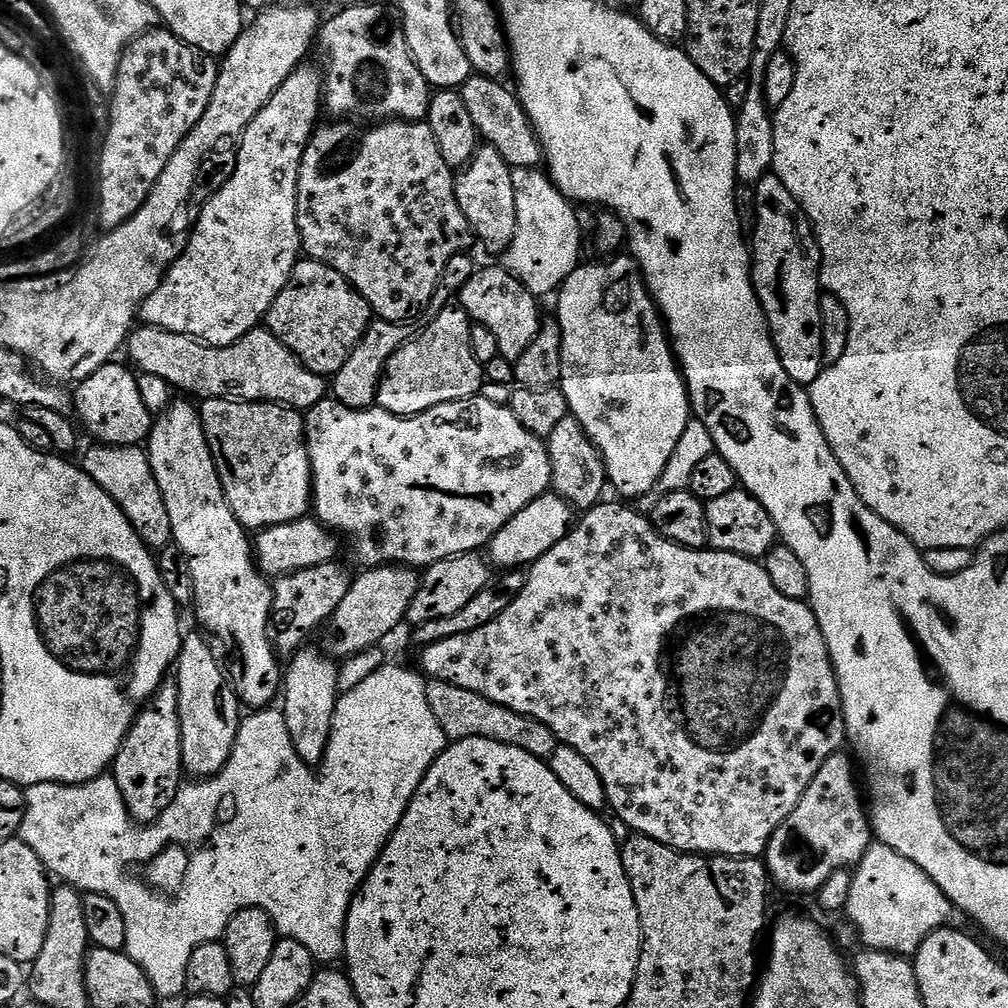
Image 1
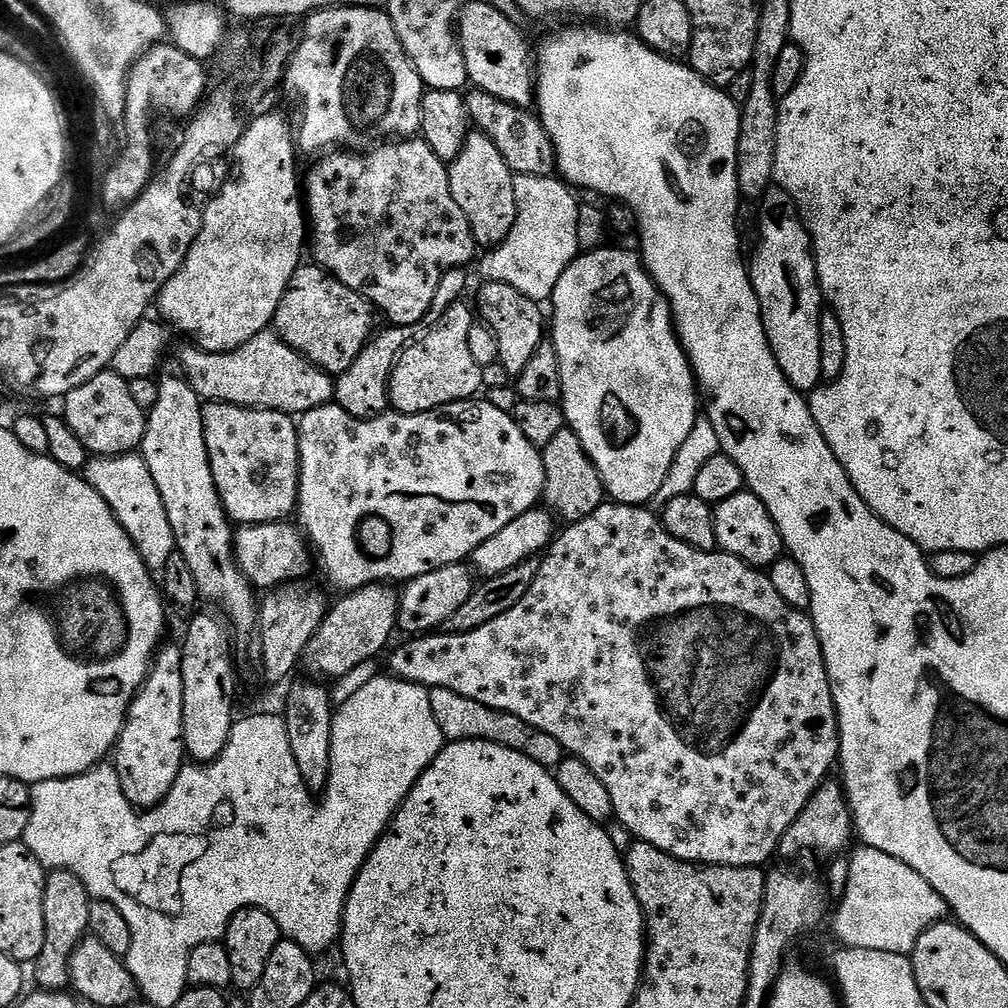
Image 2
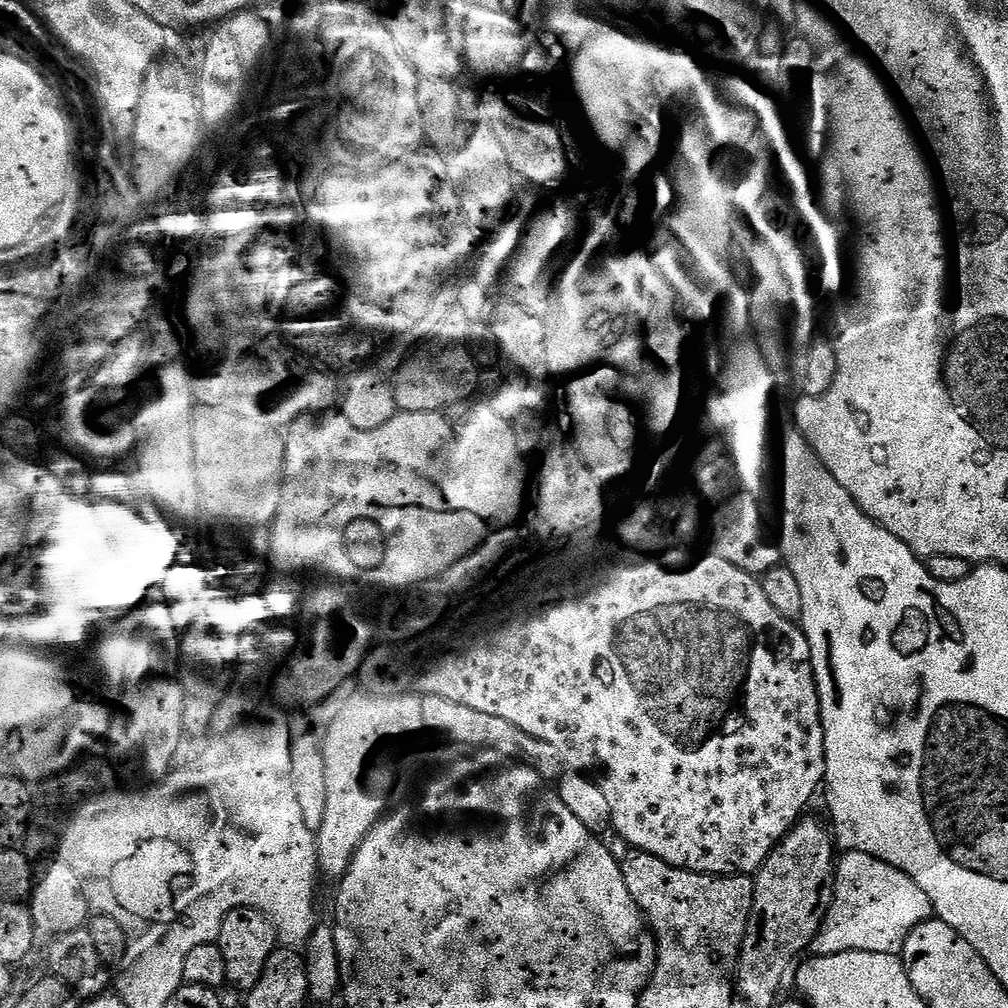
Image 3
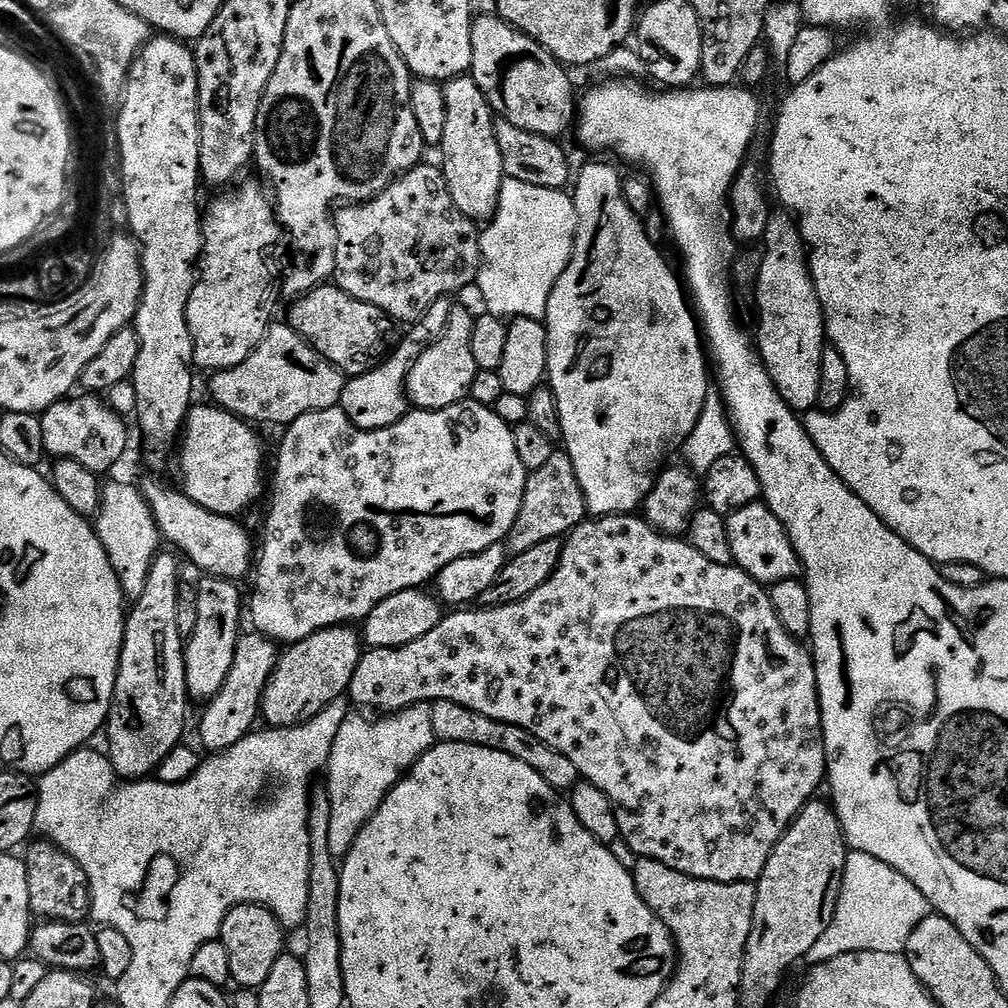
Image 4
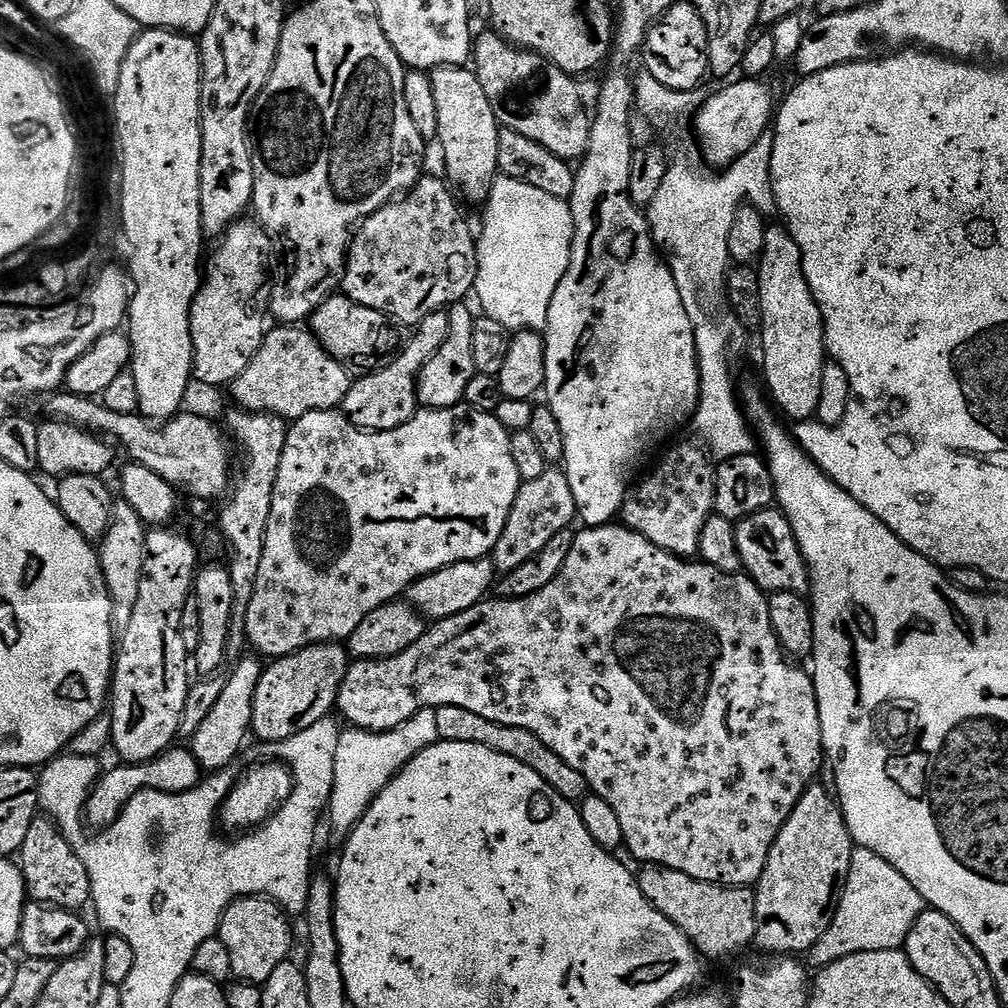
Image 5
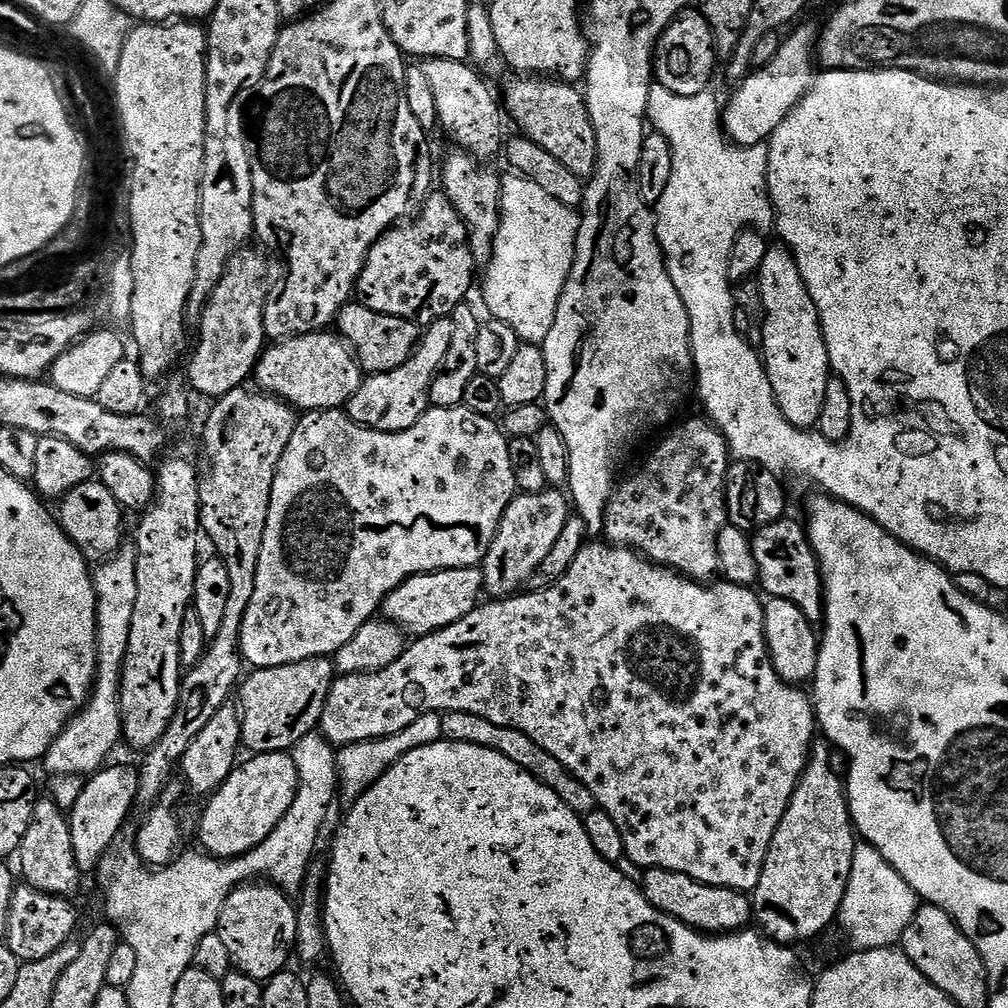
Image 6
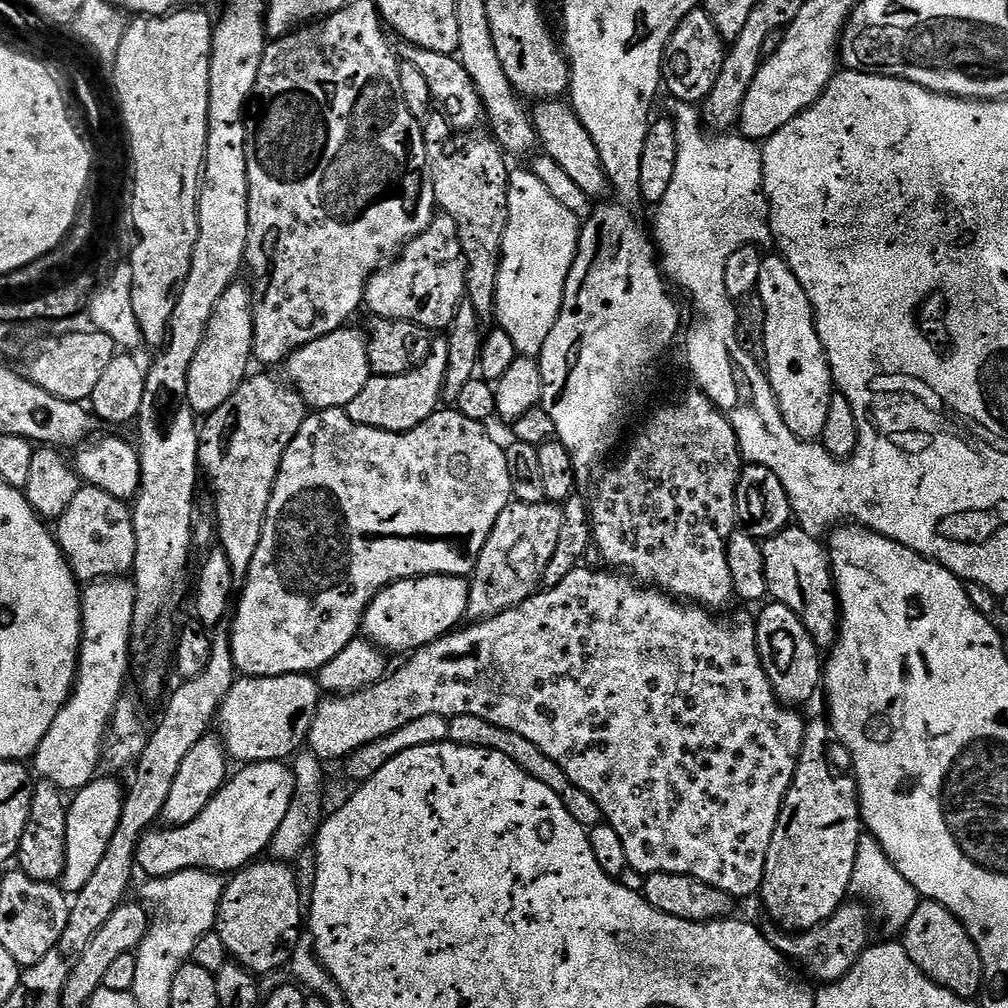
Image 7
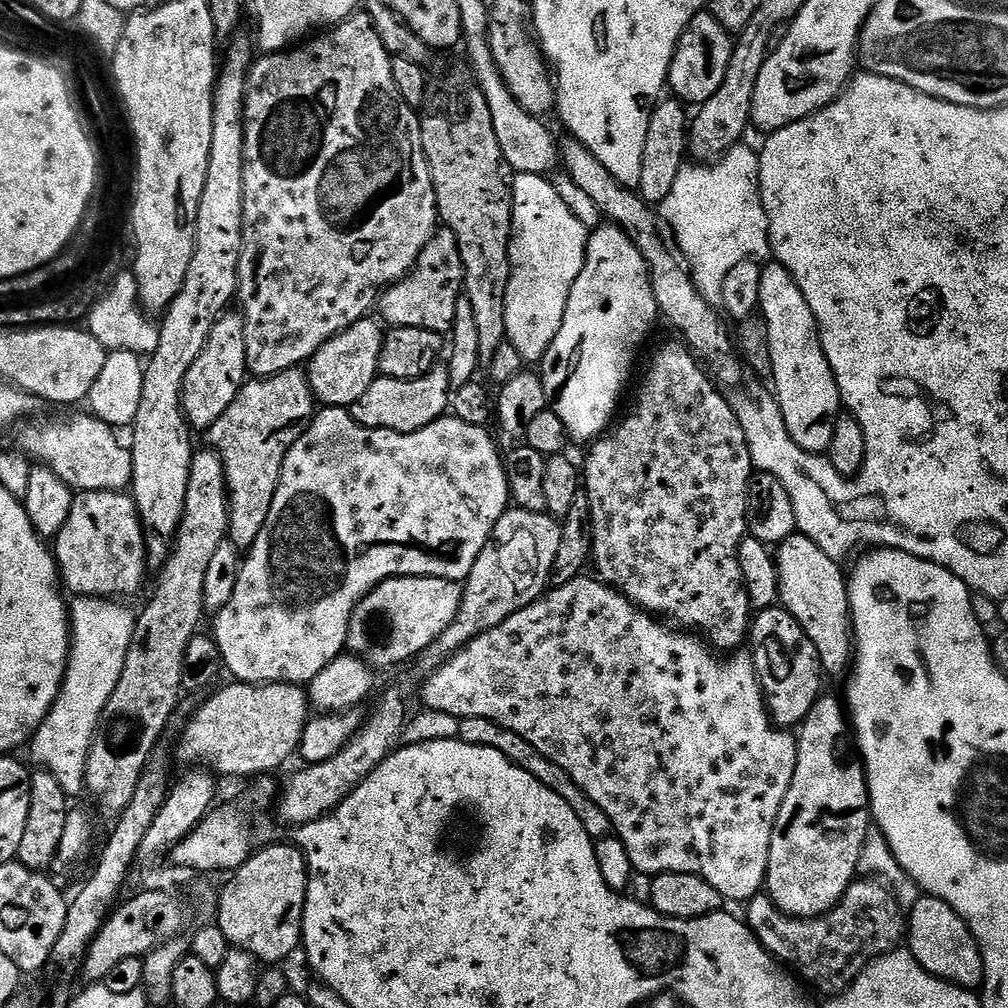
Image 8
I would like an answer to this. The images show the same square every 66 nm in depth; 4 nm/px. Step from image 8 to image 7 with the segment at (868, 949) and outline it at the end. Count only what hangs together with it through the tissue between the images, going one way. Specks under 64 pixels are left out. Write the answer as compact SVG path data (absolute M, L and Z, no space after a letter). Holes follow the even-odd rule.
M845 902L841 904L837 912L831 916L826 922L822 922L818 926L808 928L804 932L795 930L776 930L776 933L771 933L770 939L772 945L776 947L783 956L795 962L813 981L831 982L833 980L841 980L846 973L852 969L854 962L858 962L858 958L863 952L870 947L872 936L872 920L868 917L869 909L860 902Z

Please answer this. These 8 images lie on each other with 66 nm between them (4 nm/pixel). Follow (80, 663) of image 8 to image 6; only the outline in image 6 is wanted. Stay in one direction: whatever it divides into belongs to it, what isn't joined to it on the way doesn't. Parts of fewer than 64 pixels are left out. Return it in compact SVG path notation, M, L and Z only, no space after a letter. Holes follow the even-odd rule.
M121 543L116 553L92 572L96 591L96 682L92 694L78 715L65 726L50 746L42 767L53 777L75 774L88 778L105 767L107 756L122 740L120 726L120 675L124 669L126 646L130 642L130 622L134 618L134 602L138 599L136 577L136 546Z

